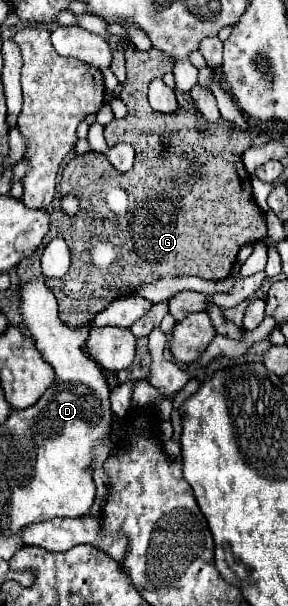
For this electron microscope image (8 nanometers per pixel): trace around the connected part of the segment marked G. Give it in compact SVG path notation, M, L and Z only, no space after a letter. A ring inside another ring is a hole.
M127 50L127 80L119 98L127 104L127 116L123 120L113 120L105 126L107 146L119 142L133 142L135 164L129 172L119 174L107 160L99 154L81 154L69 160L61 178L61 194L73 194L83 206L73 216L63 216L63 212L51 212L51 228L43 238L43 244L17 266L21 282L41 276L41 252L45 244L53 238L63 238L71 250L71 268L63 278L47 278L47 286L53 290L59 302L59 318L63 324L77 328L93 322L93 316L105 310L115 298L131 294L143 282L153 282L165 276L193 274L205 280L225 280L229 278L237 252L243 244L261 242L267 236L267 226L261 208L253 200L251 176L243 166L243 152L251 148L259 136L259 128L249 120L247 128L241 130L225 118L209 124L205 116L193 108L177 108L171 114L155 112L148 102L148 86L158 73L165 75L173 70L172 58L159 50ZM109 204L117 204L117 210L109 210Z

